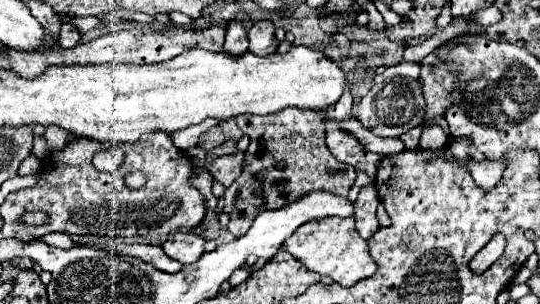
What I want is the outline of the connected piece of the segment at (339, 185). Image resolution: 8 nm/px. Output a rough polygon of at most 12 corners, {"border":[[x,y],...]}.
{"border":[[314,109],[236,119],[250,137],[224,193],[228,231],[312,191],[348,197],[356,169]]}

